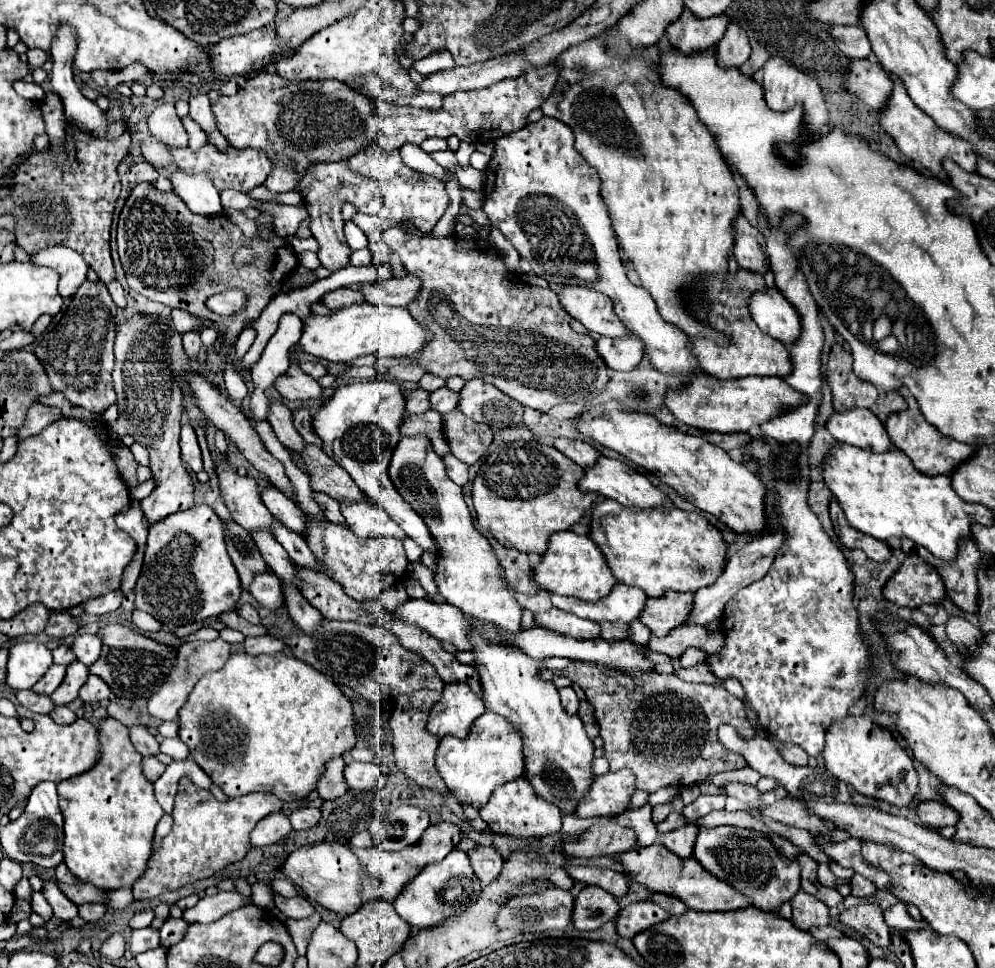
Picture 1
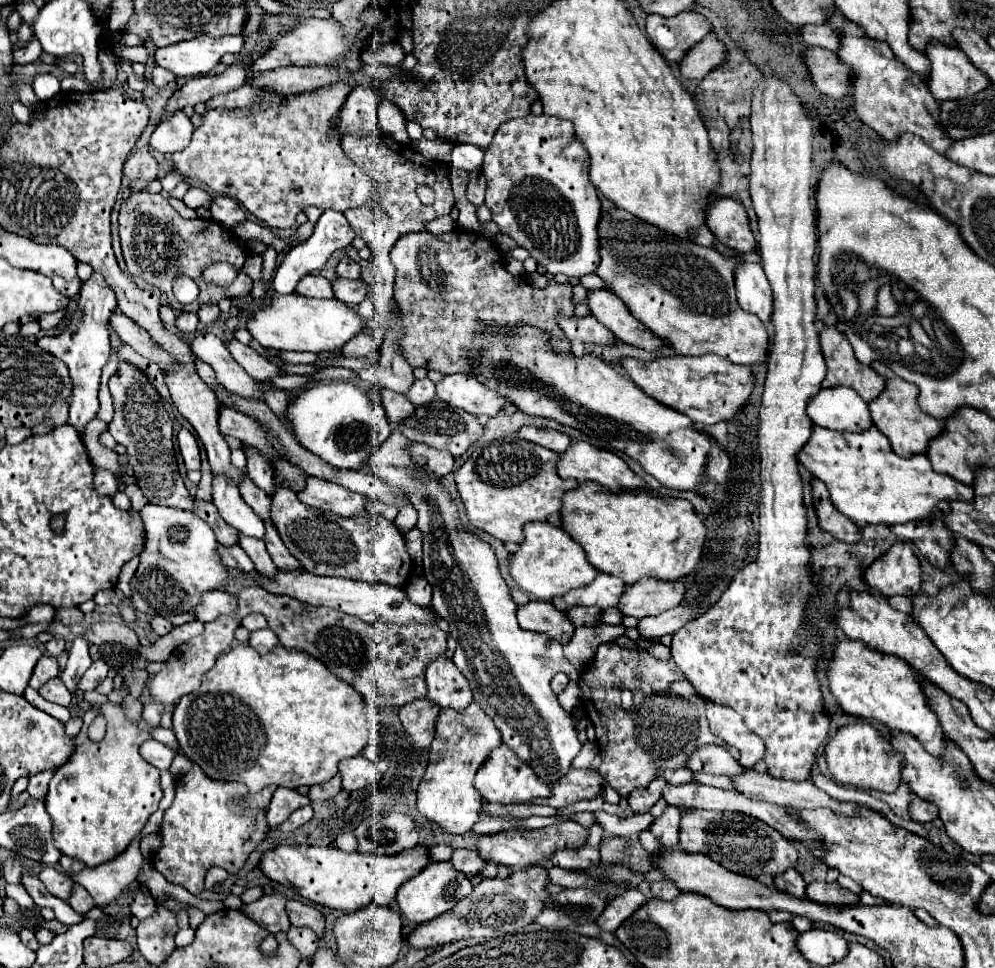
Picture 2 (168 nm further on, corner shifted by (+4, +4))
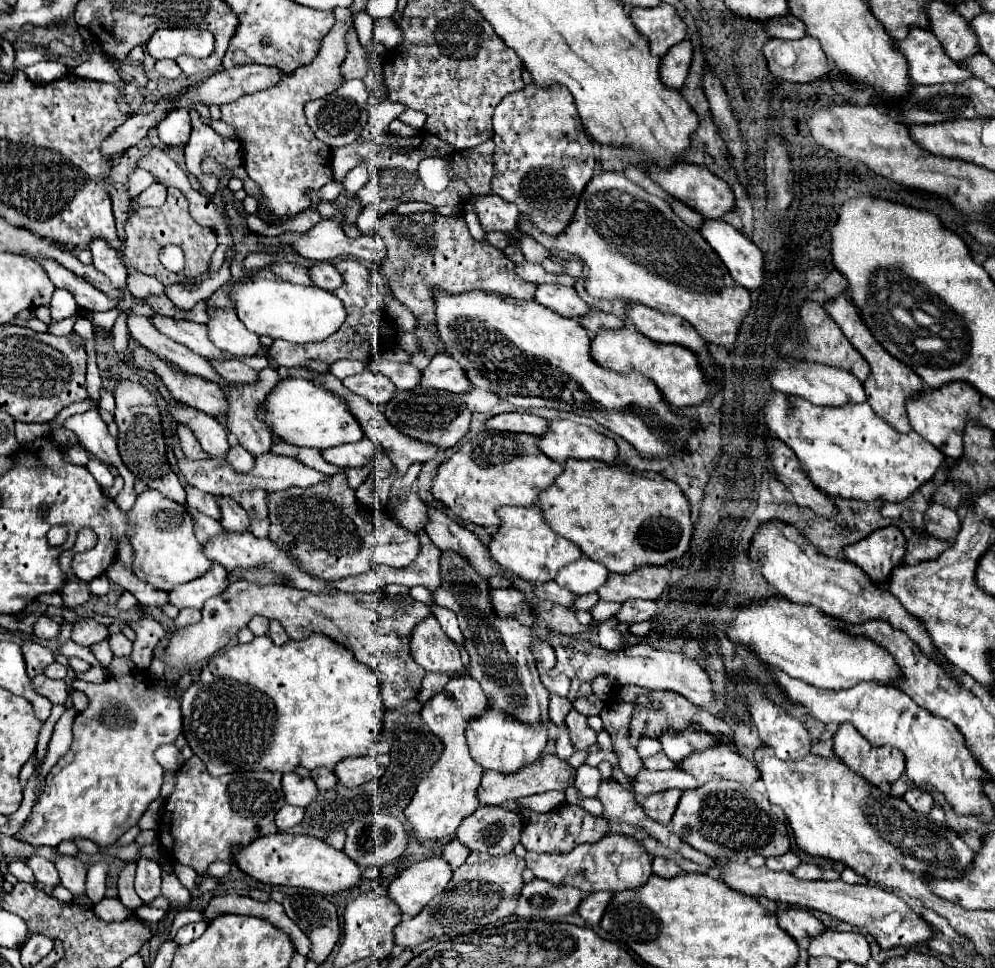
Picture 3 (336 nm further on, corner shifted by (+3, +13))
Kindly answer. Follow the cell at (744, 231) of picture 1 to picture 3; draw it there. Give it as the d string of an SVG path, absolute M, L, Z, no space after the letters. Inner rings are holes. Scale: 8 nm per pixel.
M679 162L675 166L671 166L669 170L661 170L659 166L653 166L653 164L647 170L649 170L647 176L657 186L661 186L667 194L683 200L689 208L697 210L705 218L723 218L727 212L733 210L733 192L729 190L729 186L721 178L711 174L707 168L703 168L703 166Z

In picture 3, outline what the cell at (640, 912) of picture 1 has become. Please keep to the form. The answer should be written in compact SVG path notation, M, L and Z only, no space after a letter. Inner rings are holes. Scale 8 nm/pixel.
M611 892L587 894L587 896L581 900L581 904L579 904L579 908L577 908L577 914L579 914L583 920L587 920L589 924L599 924L601 914L605 912L605 906L609 904L609 898L611 898L611 896L613 896Z

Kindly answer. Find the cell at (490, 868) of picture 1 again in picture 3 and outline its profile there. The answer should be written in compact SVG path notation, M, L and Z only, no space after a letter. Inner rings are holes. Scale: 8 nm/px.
M451 838L447 844L441 846L441 858L445 858L453 870L459 868L467 860L467 856L469 856L469 850L465 850L465 846L457 842L457 838Z

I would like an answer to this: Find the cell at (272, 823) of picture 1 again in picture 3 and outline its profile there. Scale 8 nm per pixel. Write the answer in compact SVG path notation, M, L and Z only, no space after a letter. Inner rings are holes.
M295 772L283 774L283 790L285 790L287 802L301 808L309 806L319 794L319 788L313 782L313 778L301 778Z

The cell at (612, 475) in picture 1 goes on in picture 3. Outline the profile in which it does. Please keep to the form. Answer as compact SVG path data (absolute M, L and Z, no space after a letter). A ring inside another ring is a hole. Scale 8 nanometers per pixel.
M551 420L547 432L539 436L537 446L559 464L567 458L595 458L603 462L615 462L617 458L617 444L609 436L571 420Z

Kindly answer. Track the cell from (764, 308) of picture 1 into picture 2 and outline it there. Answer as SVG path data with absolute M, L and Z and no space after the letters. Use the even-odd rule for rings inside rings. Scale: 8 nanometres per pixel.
M742 263L740 269L736 269L736 295L738 295L738 303L744 311L754 313L756 317L760 317L760 321L770 321L772 319L772 289L768 279L764 277L764 271L758 263Z

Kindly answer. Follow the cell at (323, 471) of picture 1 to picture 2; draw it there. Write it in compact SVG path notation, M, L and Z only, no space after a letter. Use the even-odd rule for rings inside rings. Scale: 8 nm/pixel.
M220 407L218 423L220 423L220 433L222 433L222 435L238 437L242 443L246 443L246 445L250 445L250 447L256 447L258 451L264 451L264 453L270 455L274 461L284 459L284 457L272 447L272 443L268 441L268 435L270 435L270 433L268 433L256 419L244 415L244 413L240 413L240 411Z

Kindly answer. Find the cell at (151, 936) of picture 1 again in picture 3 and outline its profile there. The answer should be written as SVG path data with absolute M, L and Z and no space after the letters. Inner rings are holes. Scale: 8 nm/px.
M139 858L135 892L145 904L151 904L161 894L161 864L157 860Z

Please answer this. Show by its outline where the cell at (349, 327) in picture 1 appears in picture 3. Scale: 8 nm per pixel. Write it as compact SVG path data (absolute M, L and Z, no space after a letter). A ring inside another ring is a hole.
M259 268L255 276L251 274L247 280L241 280L231 286L231 300L235 304L235 312L239 320L257 336L271 336L289 340L295 344L319 342L339 330L345 322L343 302L315 286L299 286L277 278L271 270Z

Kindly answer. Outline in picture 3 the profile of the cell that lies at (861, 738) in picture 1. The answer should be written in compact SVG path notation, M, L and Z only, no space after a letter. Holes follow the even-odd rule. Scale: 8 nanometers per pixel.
M849 724L839 726L833 742L833 752L841 758L841 762L873 786L879 786L881 782L893 784L905 770L903 754L897 748L873 748Z

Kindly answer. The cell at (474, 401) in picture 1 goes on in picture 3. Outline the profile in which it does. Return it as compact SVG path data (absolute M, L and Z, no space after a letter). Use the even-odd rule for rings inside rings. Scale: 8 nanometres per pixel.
M435 354L429 362L429 366L421 372L421 386L447 390L447 392L467 392L471 390L469 380L465 378L465 372L449 354Z

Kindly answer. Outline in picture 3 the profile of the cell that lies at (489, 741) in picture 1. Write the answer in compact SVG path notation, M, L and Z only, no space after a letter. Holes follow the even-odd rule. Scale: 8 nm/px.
M461 676L451 678L451 682L423 704L421 718L431 728L435 736L443 740L443 754L431 772L417 784L417 790L403 810L407 822L413 826L413 836L417 842L453 838L461 820L473 810L477 810L477 786L481 784L483 768L472 760L465 740L465 724L471 716L483 712L487 706L487 696L483 694L477 680Z

